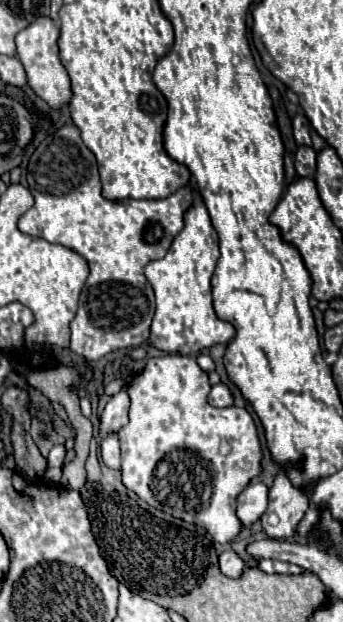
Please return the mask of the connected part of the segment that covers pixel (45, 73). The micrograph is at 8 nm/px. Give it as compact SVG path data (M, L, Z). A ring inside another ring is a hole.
M38 17L32 25L22 29L16 35L16 51L18 59L22 61L26 75L28 75L28 85L34 89L34 93L44 99L52 109L62 109L62 105L68 105L72 99L72 87L68 73L64 65L60 63L60 49L58 49L58 37L60 31L58 27L50 21L50 17Z

